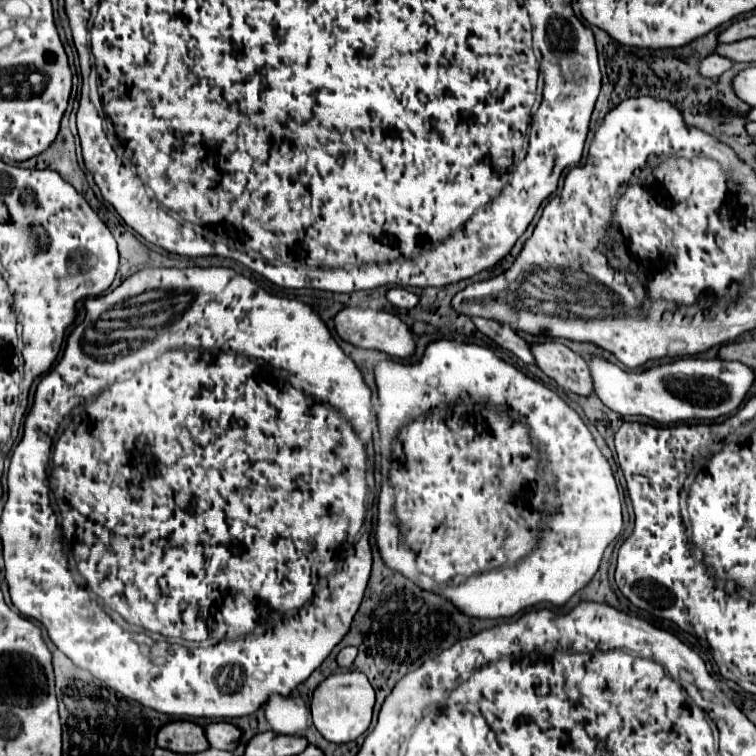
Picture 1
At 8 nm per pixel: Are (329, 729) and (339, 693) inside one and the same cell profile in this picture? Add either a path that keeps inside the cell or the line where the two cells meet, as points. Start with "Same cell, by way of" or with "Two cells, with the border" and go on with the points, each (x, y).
Same cell, by way of (334, 711)

